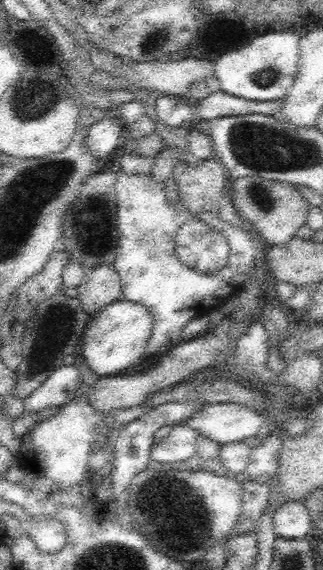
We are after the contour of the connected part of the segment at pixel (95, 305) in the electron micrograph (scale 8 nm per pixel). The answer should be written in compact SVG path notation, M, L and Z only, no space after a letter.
M102 264L86 269L84 280L77 289L77 299L81 307L92 317L108 304L122 299L120 277L112 265Z

